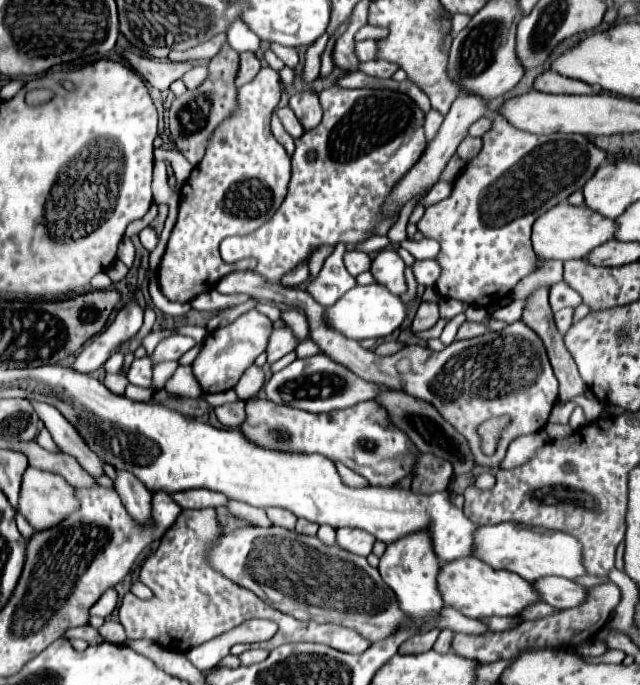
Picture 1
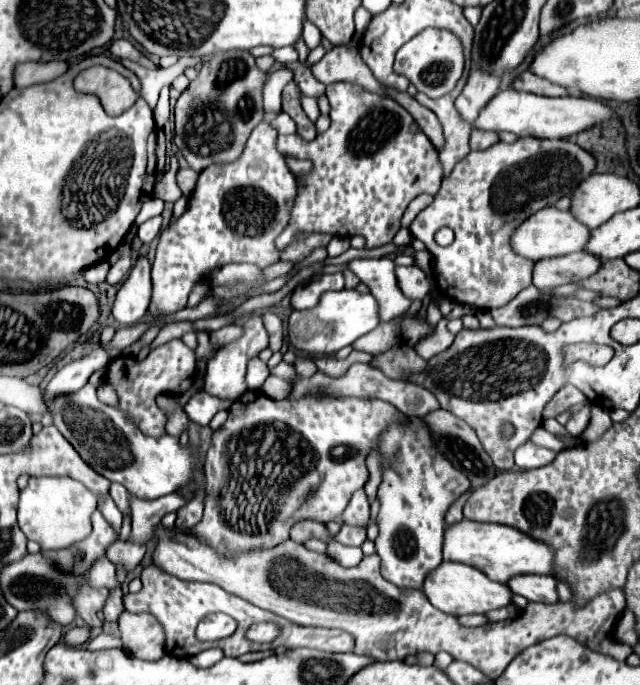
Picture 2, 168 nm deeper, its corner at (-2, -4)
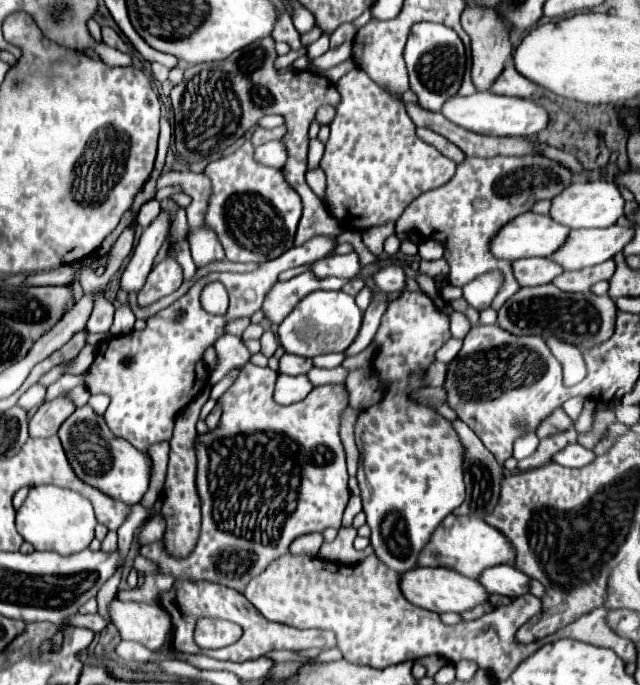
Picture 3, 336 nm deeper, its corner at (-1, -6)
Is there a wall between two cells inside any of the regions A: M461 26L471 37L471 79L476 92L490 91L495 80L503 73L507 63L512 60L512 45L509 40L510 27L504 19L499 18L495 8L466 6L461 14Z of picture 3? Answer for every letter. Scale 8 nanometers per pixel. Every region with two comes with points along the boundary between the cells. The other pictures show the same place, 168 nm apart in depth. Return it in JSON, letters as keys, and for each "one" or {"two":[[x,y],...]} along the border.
{"A":"one"}

